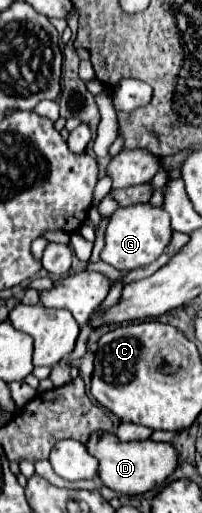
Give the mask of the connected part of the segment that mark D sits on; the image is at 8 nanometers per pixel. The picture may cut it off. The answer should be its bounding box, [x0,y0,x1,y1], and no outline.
[86,434,178,494]

